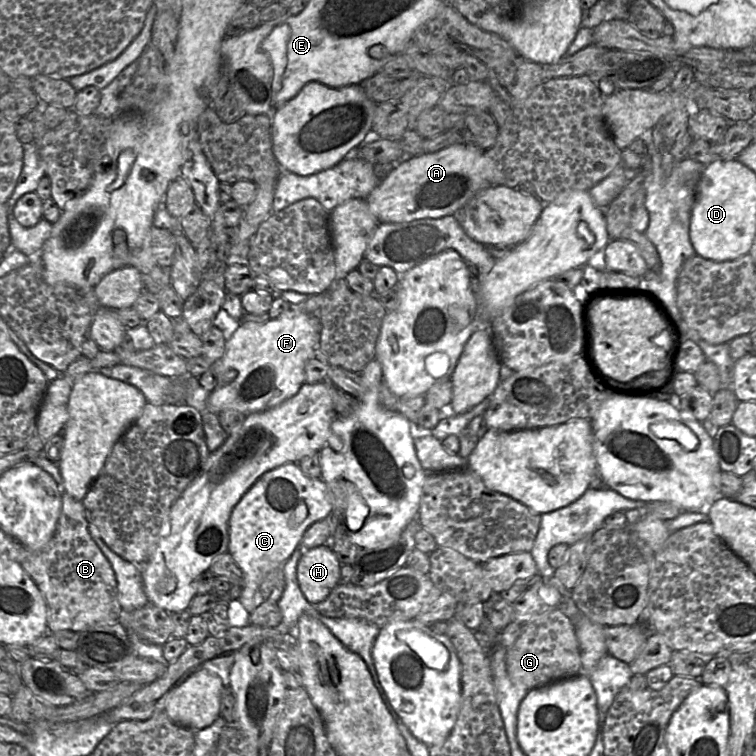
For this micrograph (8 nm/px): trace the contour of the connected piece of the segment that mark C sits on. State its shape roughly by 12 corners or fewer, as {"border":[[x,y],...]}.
{"border":[[264,473],[230,515],[228,553],[251,613],[260,586],[329,517],[322,478]]}

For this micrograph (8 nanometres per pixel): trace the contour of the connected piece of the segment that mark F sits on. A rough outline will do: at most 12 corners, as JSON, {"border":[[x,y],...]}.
{"border":[[295,305],[241,322],[209,370],[207,410],[248,415],[293,397],[320,348]]}

